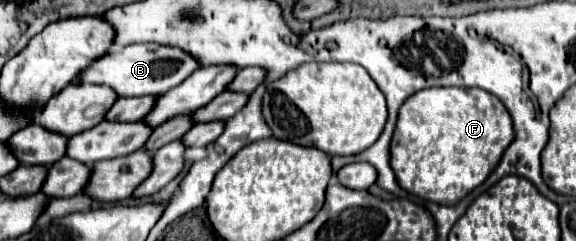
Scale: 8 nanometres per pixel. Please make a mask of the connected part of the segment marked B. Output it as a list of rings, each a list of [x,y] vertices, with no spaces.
[[[113,43],[100,59],[96,59],[90,67],[82,69],[80,75],[76,77],[76,83],[92,83],[92,85],[108,85],[114,89],[114,93],[118,97],[144,97],[144,95],[160,95],[166,93],[168,89],[180,85],[192,71],[198,69],[198,63],[188,55],[182,53],[180,49],[170,49],[164,45],[154,45],[154,43],[146,43],[146,45],[126,45],[124,49],[119,49],[116,46],[114,49]]]

